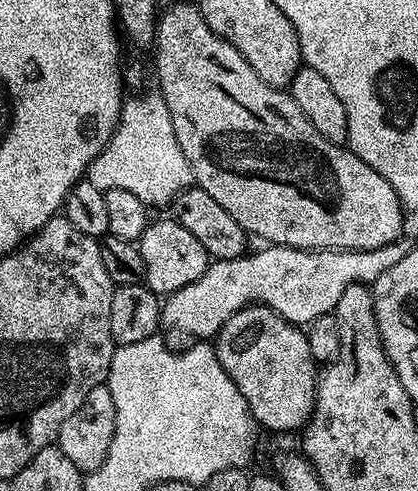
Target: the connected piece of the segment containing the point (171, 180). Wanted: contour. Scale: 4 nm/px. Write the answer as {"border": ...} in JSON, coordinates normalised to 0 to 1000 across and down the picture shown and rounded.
{"border":[[[361,183],[352,204],[306,202],[285,234],[285,255],[261,289],[222,322],[203,360],[232,387],[311,387],[356,420],[407,418],[409,405],[433,387],[459,381],[457,340],[433,314],[423,273],[414,273],[414,240],[404,240],[404,216],[395,216],[378,185]]]}

